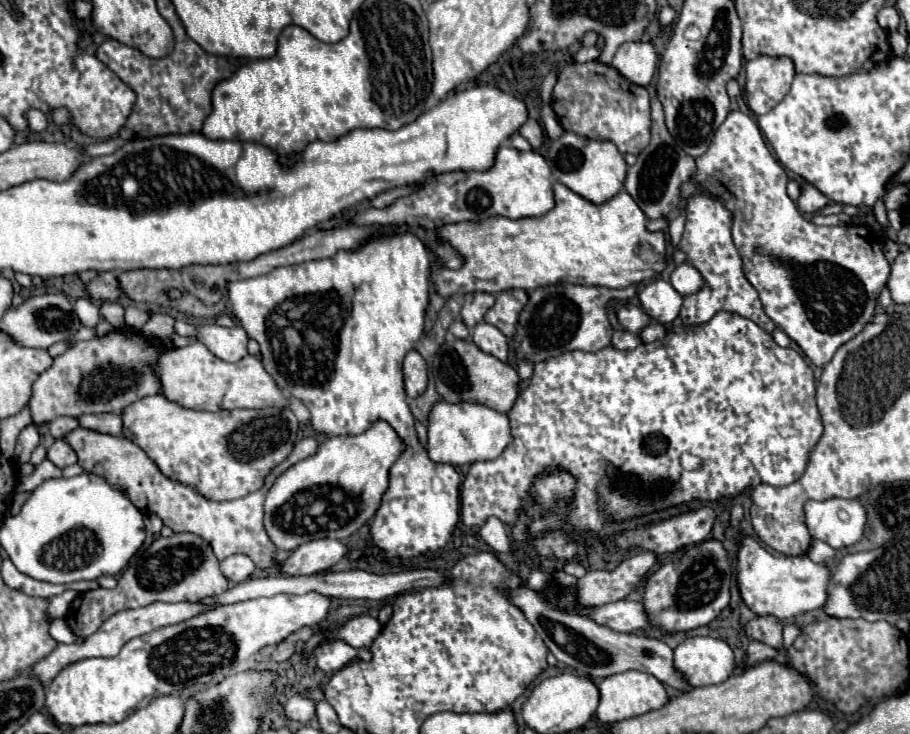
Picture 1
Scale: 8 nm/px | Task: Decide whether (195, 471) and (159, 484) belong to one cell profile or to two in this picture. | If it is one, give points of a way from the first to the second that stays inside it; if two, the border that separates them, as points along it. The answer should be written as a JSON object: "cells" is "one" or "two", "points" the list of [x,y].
{"cells":"two","points":[[129,439],[146,452],[157,464],[162,474],[165,474],[172,480],[195,487],[208,500],[228,501],[243,498],[244,496]]}

